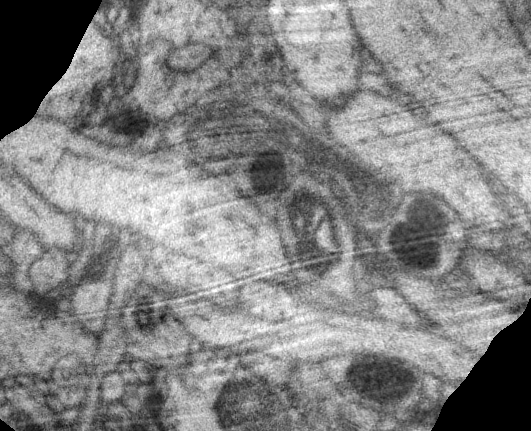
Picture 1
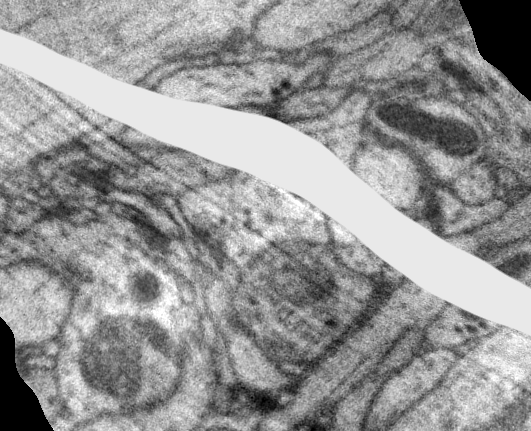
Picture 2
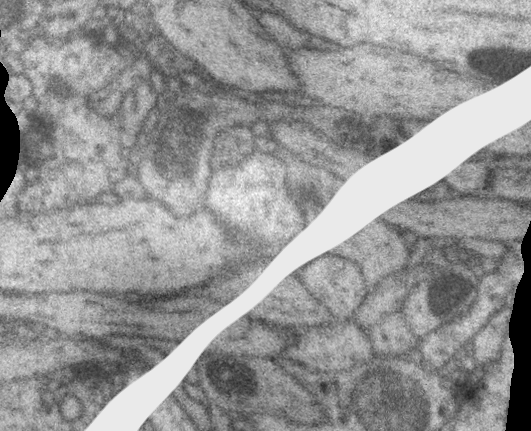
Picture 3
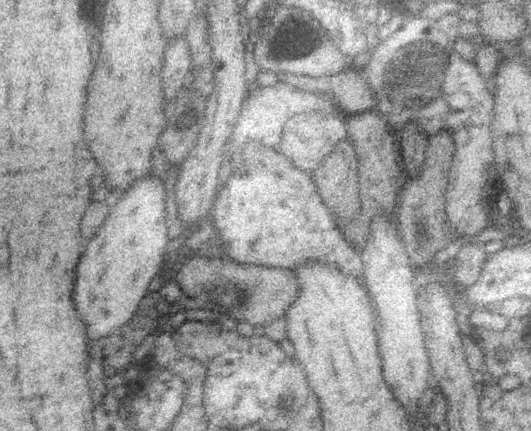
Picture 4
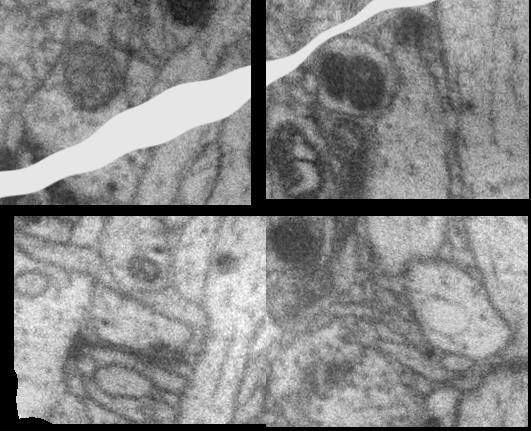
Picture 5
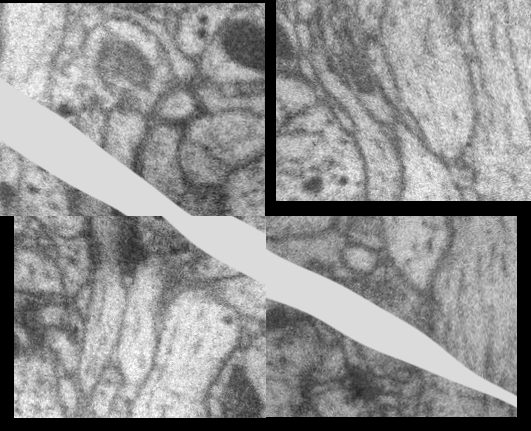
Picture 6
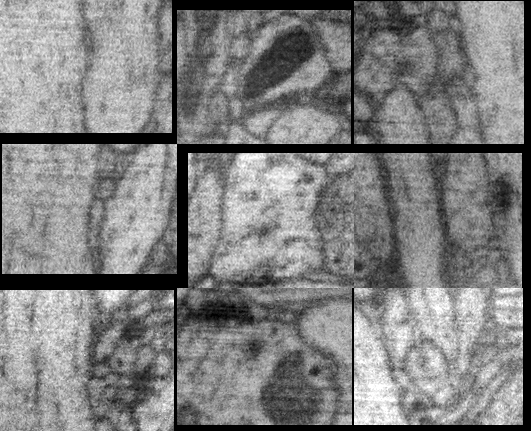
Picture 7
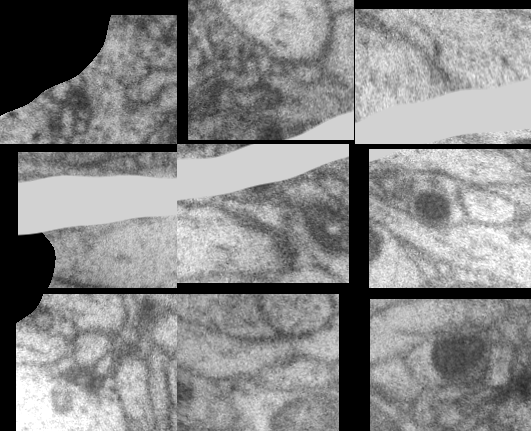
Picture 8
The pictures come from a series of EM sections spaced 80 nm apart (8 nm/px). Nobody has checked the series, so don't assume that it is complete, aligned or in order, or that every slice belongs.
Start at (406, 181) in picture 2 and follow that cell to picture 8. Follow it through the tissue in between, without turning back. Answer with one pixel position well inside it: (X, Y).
(297, 307)

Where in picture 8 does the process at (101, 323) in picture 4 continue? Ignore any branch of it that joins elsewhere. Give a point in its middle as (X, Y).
(276, 0)

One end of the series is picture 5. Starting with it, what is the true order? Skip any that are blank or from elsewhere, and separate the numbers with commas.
5, 1, 8, 3, 4, 6, 7, 2

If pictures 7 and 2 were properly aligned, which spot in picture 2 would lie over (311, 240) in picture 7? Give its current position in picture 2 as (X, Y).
(263, 265)

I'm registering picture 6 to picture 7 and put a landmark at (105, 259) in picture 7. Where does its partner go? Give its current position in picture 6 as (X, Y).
(430, 236)

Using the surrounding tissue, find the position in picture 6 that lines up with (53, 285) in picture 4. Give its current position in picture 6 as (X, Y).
(477, 244)

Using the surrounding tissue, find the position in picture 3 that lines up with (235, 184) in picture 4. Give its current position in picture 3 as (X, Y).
(286, 171)

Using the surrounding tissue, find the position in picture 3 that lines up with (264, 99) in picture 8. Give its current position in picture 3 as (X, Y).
(219, 114)

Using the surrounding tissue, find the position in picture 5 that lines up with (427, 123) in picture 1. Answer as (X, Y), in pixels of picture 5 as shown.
(445, 154)

